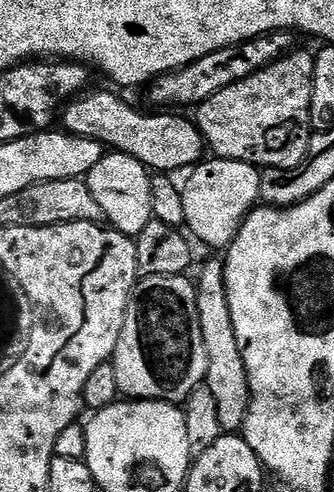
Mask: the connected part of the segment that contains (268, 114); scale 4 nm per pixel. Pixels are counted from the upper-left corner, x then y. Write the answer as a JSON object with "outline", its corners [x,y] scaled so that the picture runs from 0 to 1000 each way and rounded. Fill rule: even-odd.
{"outline":[[[877,102],[859,114],[826,122],[808,134],[772,142],[772,150],[749,150],[749,159],[725,159],[725,167],[701,167],[701,175],[677,175],[677,183],[653,183],[584,222],[581,242],[611,274],[611,291],[638,319],[665,325],[710,325],[760,333],[769,341],[889,341],[922,315],[922,289],[937,266],[928,240],[928,199],[940,175],[943,112],[928,104]]]}

